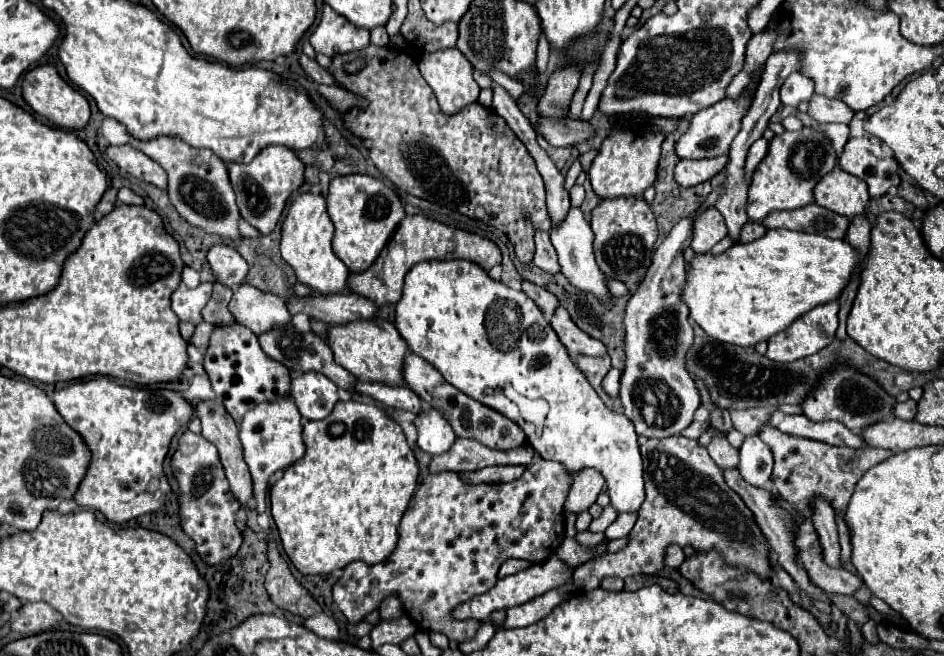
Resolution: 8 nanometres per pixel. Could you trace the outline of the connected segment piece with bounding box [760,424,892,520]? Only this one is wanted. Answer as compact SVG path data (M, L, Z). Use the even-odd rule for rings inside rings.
M764 426L760 432L760 438L770 446L774 454L774 470L772 470L772 486L780 496L796 508L796 512L806 510L808 516L804 520L810 520L810 508L814 496L826 498L834 508L840 508L844 512L856 482L862 478L862 474L872 468L874 464L880 464L888 456L892 456L890 450L882 448L848 448L848 446L828 446L824 442L804 440L796 436L786 436L774 426Z

